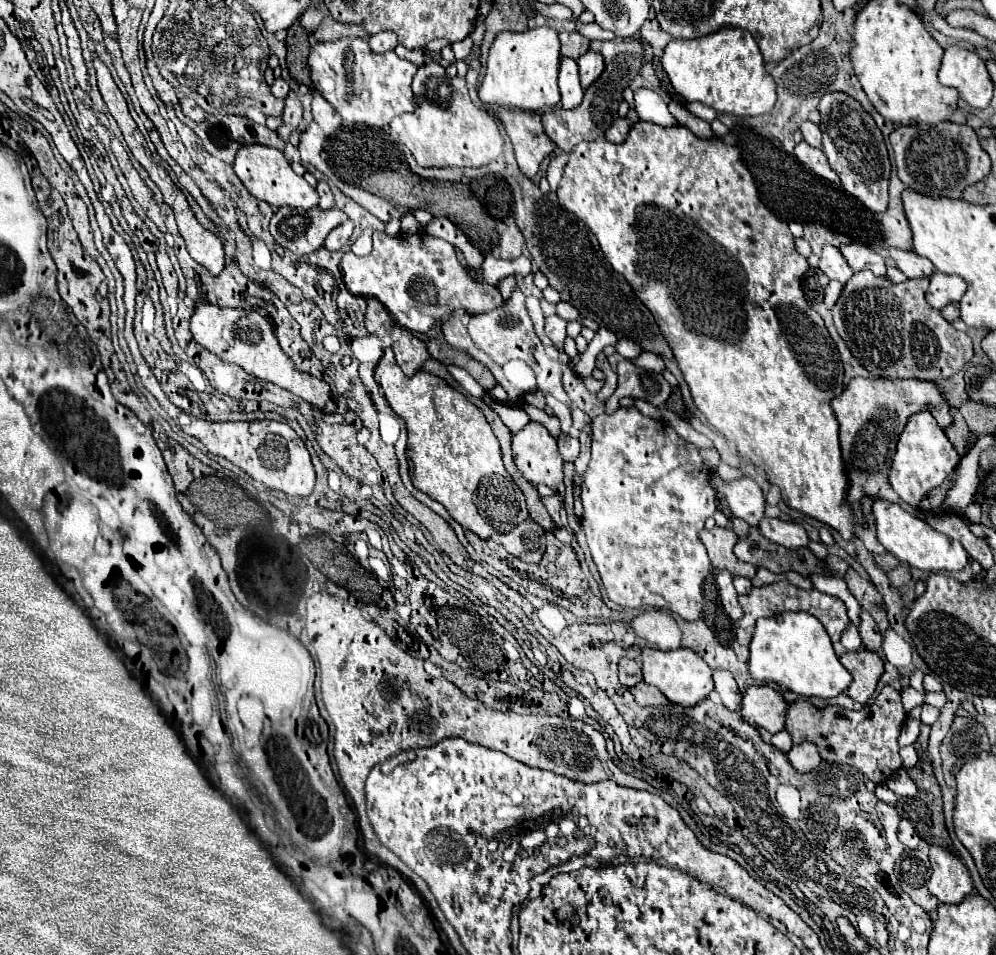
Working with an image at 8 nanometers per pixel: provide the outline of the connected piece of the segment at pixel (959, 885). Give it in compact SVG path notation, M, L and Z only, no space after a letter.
M930 845L928 851L932 863L932 875L928 889L942 903L960 903L974 889L968 867L960 861L956 853L940 845Z

